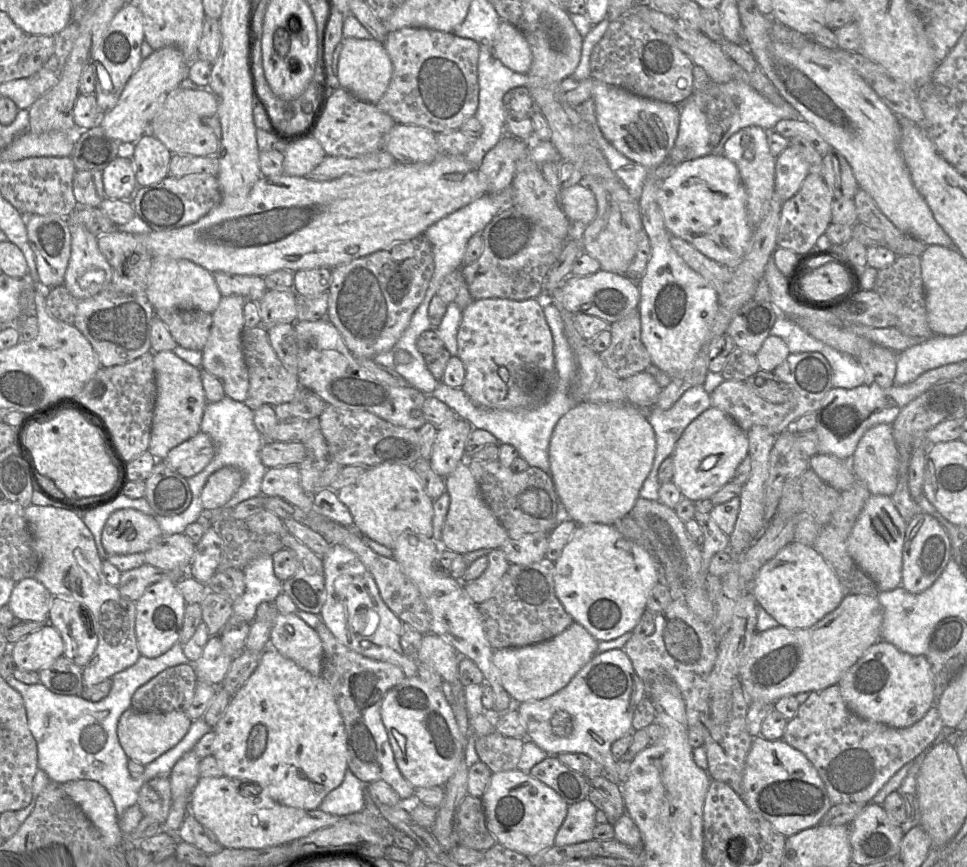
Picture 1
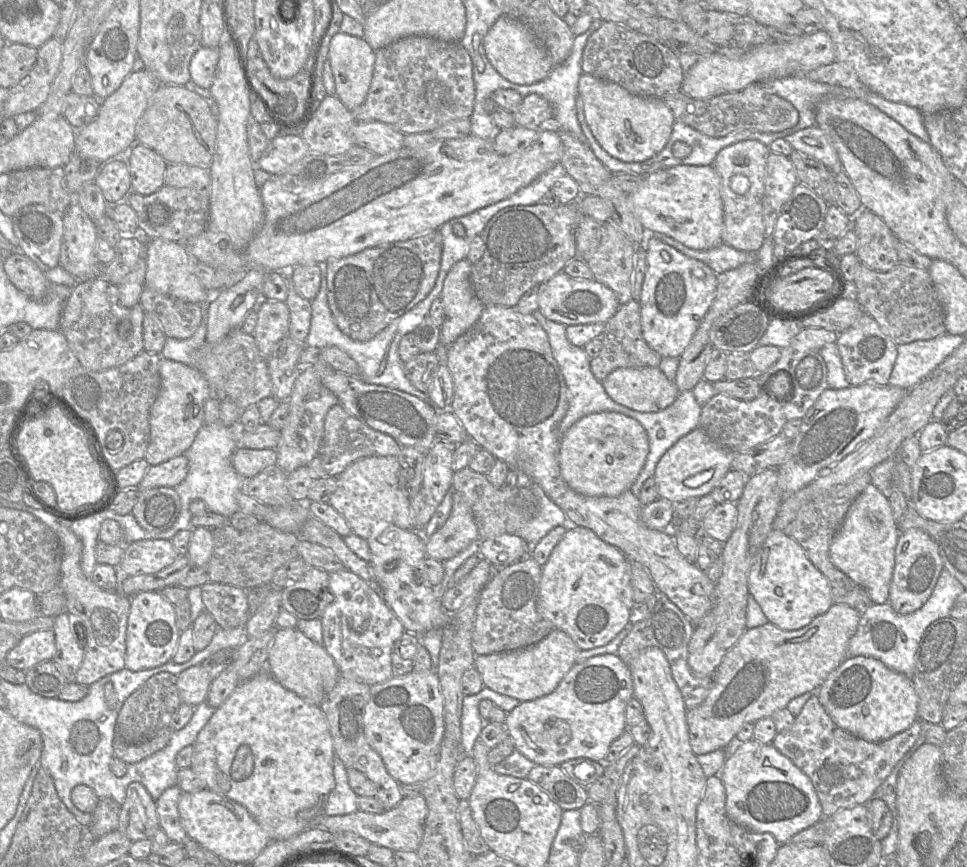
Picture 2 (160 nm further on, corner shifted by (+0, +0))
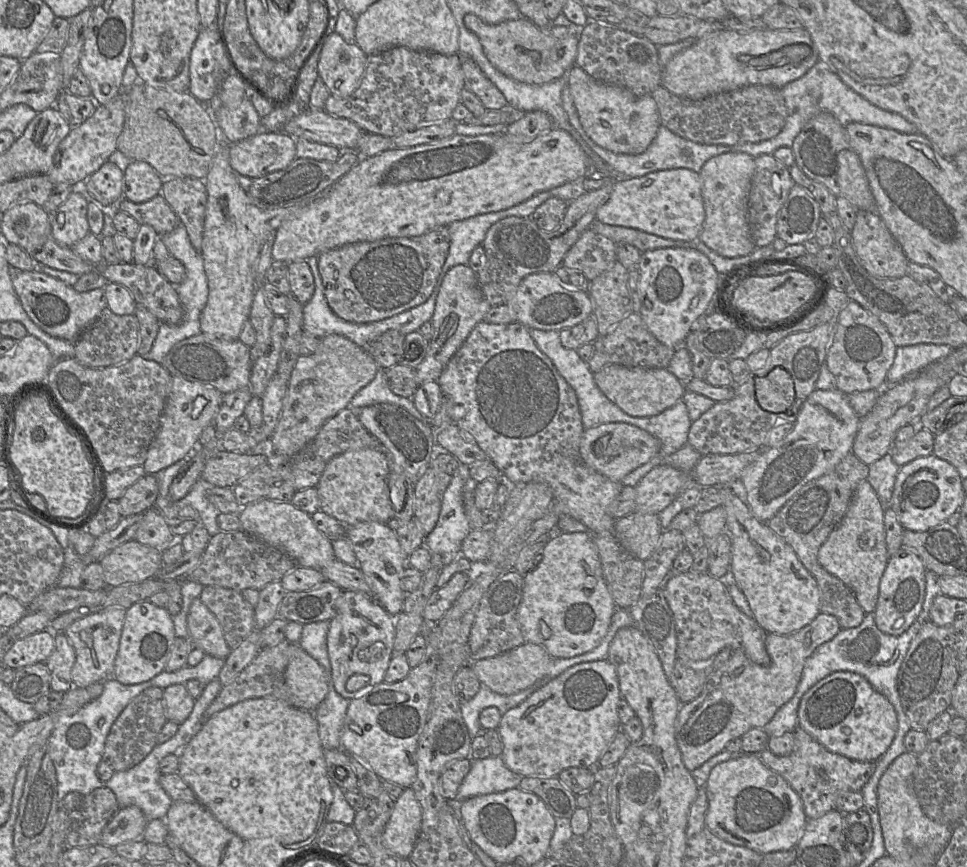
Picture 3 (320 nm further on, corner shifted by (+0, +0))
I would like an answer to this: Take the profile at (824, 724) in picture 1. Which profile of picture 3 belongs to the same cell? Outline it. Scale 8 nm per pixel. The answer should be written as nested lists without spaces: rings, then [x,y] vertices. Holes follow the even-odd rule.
[[[800,727],[796,728],[794,735],[795,745],[790,755],[778,756],[765,749],[759,757],[764,765],[786,780],[800,796],[808,820],[835,810],[840,795],[860,792],[874,773],[876,762],[856,761],[830,752]]]

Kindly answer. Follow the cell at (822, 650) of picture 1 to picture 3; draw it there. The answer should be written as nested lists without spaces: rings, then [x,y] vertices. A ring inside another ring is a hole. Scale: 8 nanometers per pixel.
[[[819,613],[803,628],[788,635],[768,633],[765,647],[771,662],[762,666],[752,662],[742,649],[733,650],[730,658],[708,678],[701,694],[693,701],[682,704],[675,723],[675,735],[685,767],[694,771],[706,761],[725,750],[726,745],[741,738],[753,728],[764,728],[776,712],[796,693],[805,661],[822,644],[832,640],[841,630],[837,618],[831,614]]]

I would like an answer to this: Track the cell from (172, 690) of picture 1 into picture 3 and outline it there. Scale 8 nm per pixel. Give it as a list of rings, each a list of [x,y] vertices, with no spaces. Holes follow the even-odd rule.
[[[149,687],[137,695],[113,723],[106,738],[103,761],[115,772],[125,771],[139,764],[157,745],[157,737],[167,722],[163,705],[164,689]]]

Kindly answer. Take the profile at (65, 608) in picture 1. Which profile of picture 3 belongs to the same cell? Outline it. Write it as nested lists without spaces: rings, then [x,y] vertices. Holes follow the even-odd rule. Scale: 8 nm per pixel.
[[[55,633],[55,648],[45,661],[51,674],[51,691],[66,693],[73,687],[71,671],[75,660],[75,650],[66,634]]]

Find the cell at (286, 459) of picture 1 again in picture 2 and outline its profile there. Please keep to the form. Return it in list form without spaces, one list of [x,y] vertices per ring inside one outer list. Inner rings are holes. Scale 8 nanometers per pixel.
[[[237,448],[232,455],[232,466],[243,478],[250,479],[263,470],[276,465],[276,449]]]

